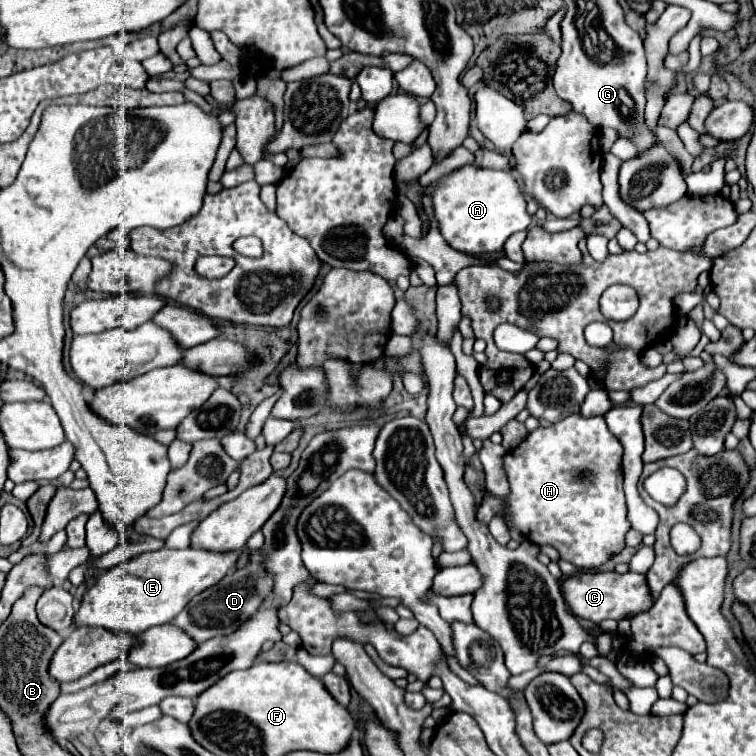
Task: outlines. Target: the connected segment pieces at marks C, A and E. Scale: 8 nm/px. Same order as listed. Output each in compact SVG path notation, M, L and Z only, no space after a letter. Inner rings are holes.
M586 572L586 574L578 574L574 578L568 578L562 584L562 594L566 598L566 604L570 606L570 610L576 616L592 620L596 624L600 624L606 618L622 620L622 618L638 616L642 612L648 612L654 604L654 598L650 594L650 586L646 582L646 576L638 574L638 572L626 572L626 574ZM628 614L632 614L632 616L628 616Z
M462 166L434 182L432 190L426 188L426 192L432 192L444 240L460 252L498 252L514 232L528 230L532 222L520 184L510 172Z
M188 546L182 550L162 548L140 554L130 562L102 572L98 580L94 580L82 598L74 624L108 626L110 630L142 634L152 626L172 622L196 594L218 584L234 568L242 552L244 548L234 552L210 552Z

